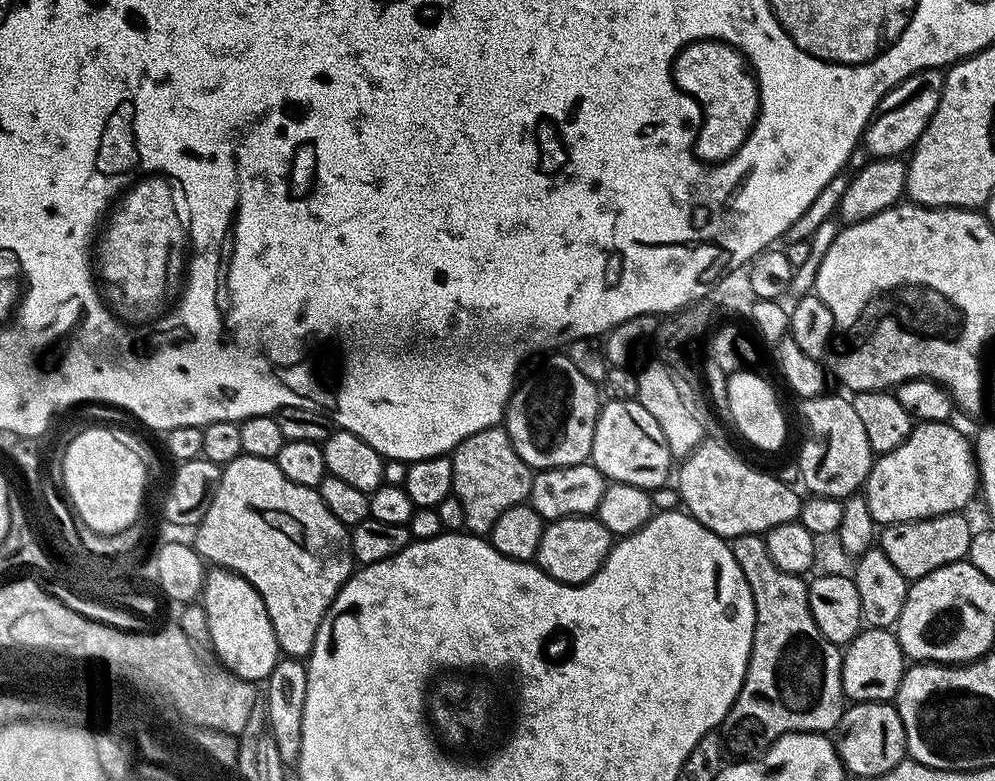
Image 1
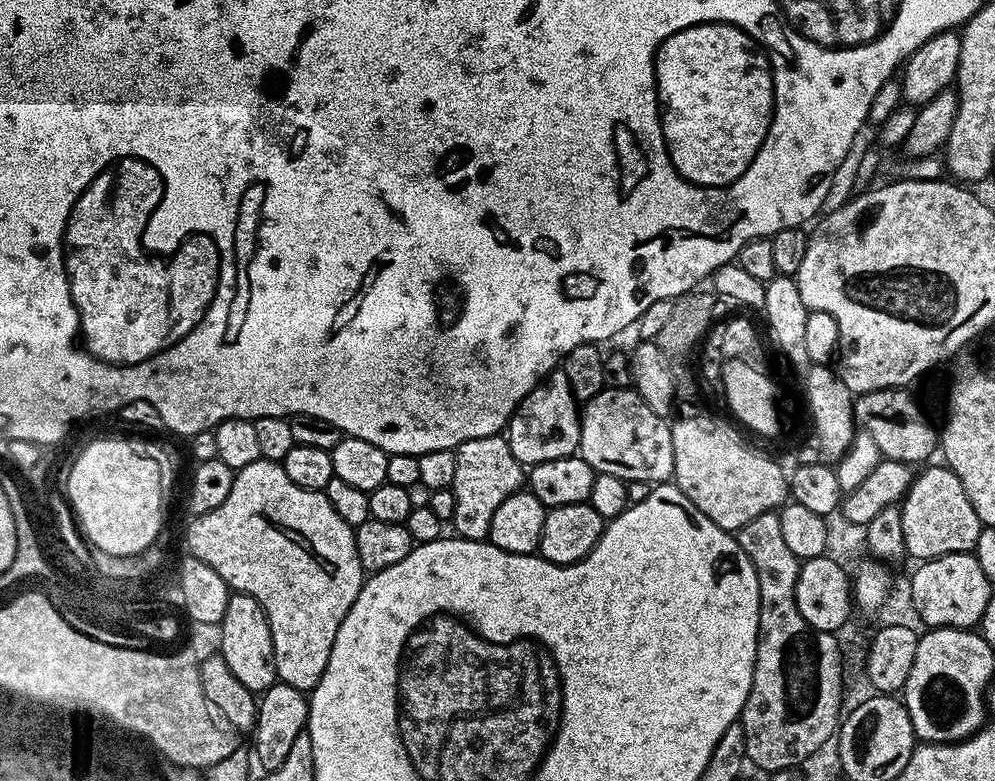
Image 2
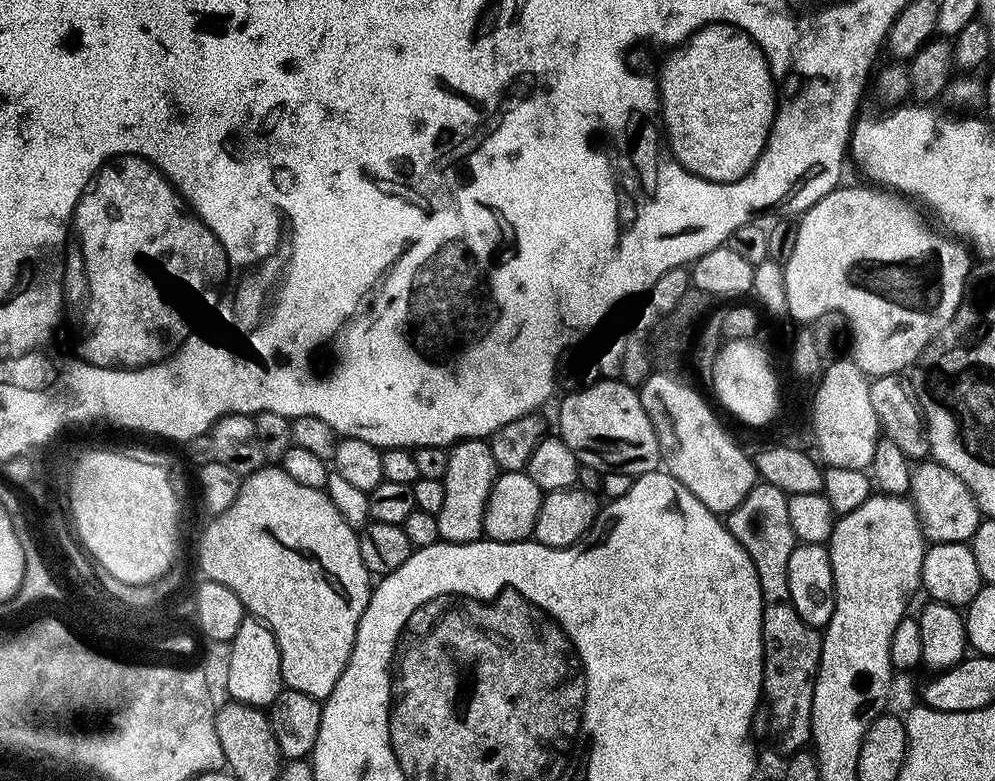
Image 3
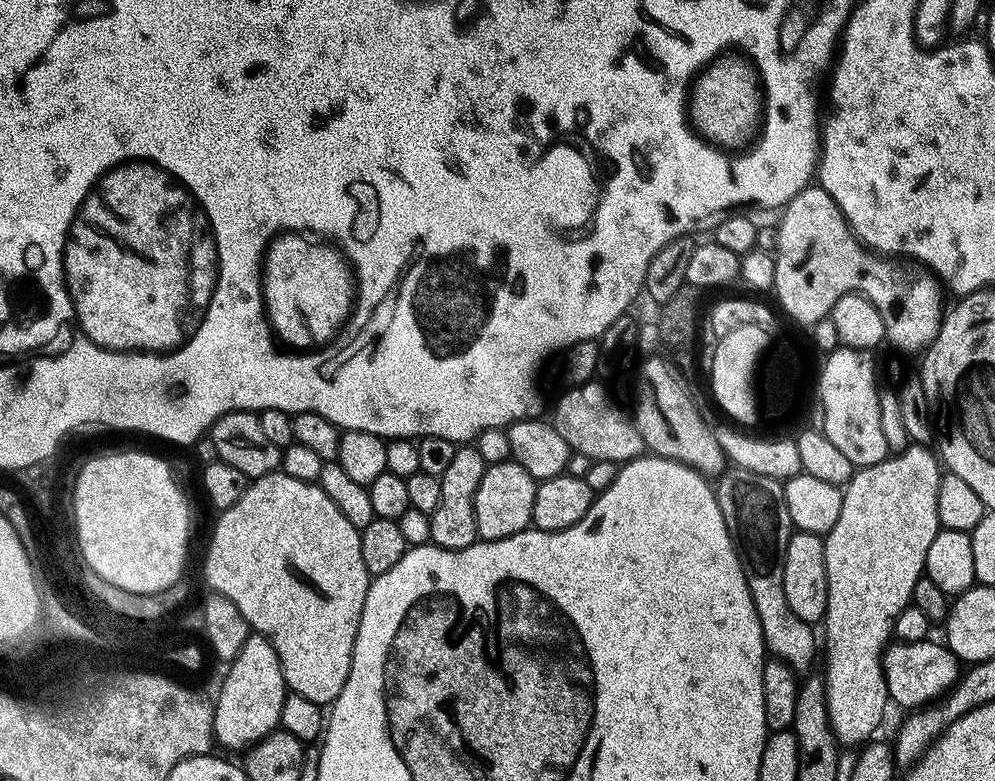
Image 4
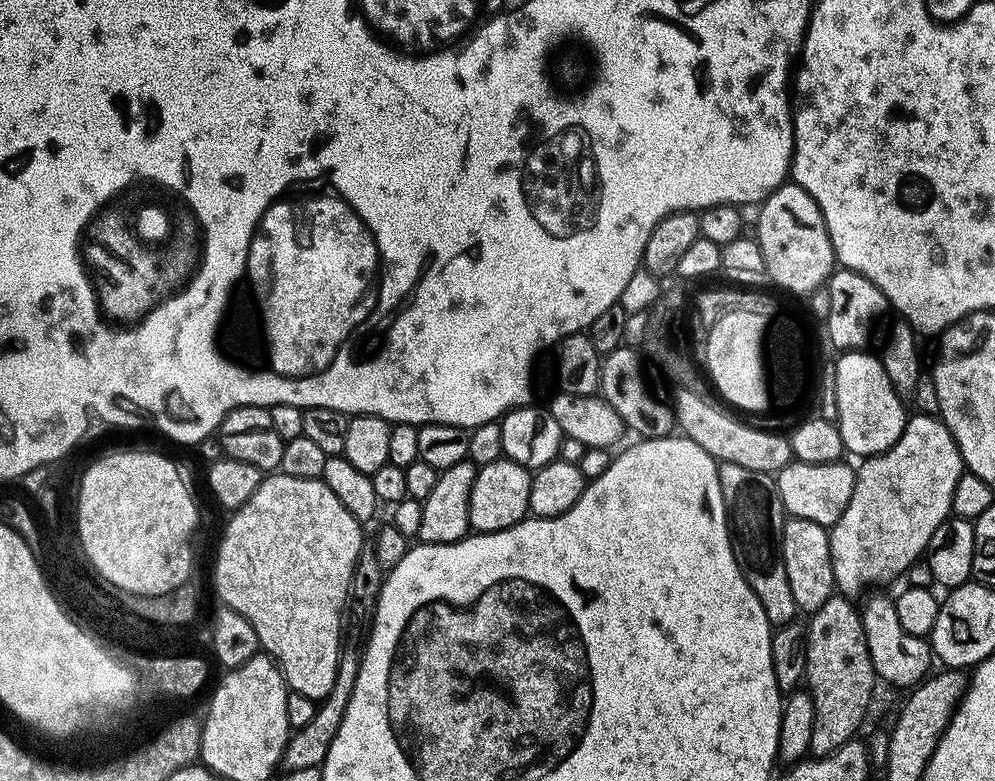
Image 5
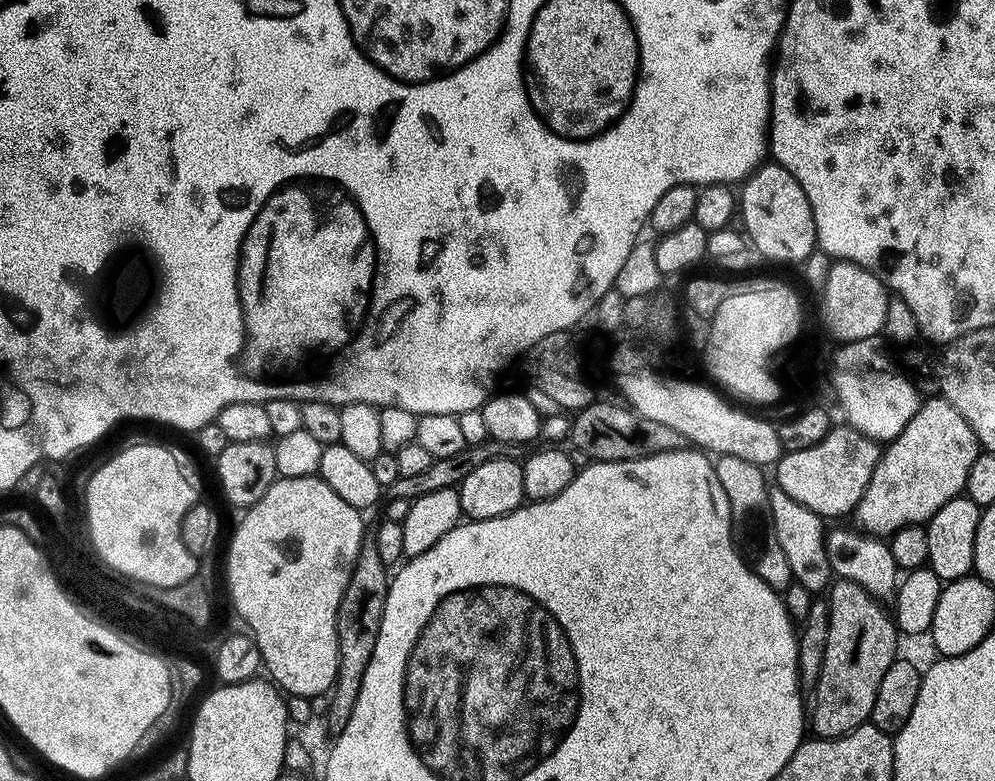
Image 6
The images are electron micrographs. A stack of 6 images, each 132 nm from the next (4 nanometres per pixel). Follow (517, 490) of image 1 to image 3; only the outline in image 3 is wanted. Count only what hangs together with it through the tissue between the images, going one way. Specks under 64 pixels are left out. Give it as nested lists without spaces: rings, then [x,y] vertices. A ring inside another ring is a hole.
[[[484,438],[461,440],[451,445],[448,457],[450,467],[443,478],[446,498],[442,502],[442,510],[436,515],[438,534],[445,544],[469,544],[484,536],[484,511],[498,475],[498,467],[491,443]]]

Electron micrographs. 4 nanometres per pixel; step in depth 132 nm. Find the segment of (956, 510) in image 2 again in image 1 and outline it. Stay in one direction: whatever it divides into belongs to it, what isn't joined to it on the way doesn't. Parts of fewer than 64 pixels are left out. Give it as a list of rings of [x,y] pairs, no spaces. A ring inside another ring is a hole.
[[[947,512],[925,520],[885,524],[878,532],[878,547],[908,582],[922,578],[947,564],[959,564],[970,550],[974,525],[960,512]]]

